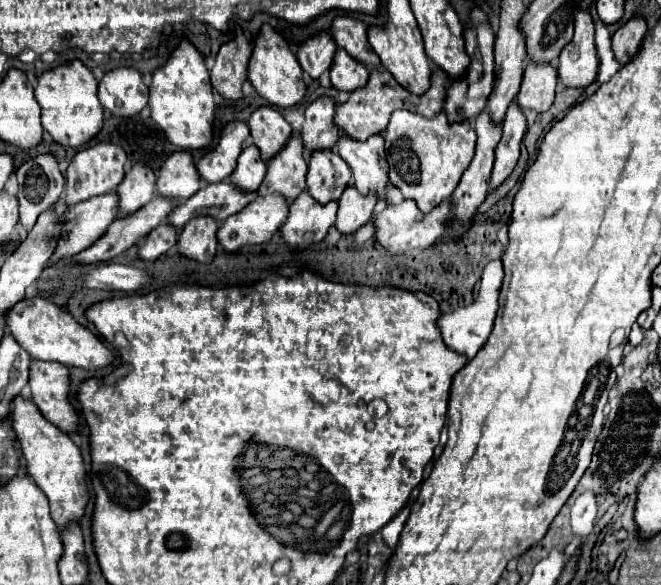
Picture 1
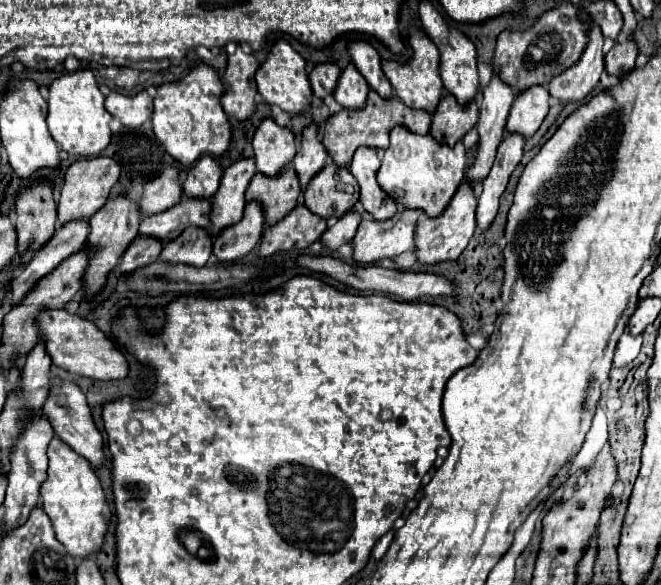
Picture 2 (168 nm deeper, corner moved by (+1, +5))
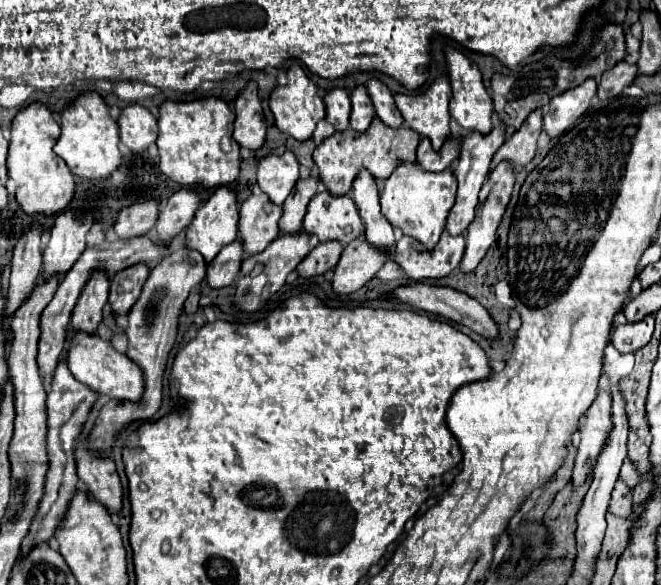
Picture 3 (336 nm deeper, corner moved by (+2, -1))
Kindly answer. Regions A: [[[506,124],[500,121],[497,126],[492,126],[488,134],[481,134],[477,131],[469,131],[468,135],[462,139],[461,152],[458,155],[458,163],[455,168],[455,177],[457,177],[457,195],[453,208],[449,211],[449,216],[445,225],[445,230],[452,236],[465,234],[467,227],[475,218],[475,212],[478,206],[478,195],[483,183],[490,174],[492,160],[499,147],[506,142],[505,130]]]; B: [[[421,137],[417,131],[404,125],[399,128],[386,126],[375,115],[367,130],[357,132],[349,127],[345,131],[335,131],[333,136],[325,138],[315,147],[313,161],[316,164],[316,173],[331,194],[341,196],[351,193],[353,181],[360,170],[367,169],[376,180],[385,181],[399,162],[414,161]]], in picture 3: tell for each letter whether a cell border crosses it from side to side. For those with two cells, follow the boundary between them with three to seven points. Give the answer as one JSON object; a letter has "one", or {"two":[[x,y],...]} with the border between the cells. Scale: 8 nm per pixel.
{"A":"one","B":"one"}

